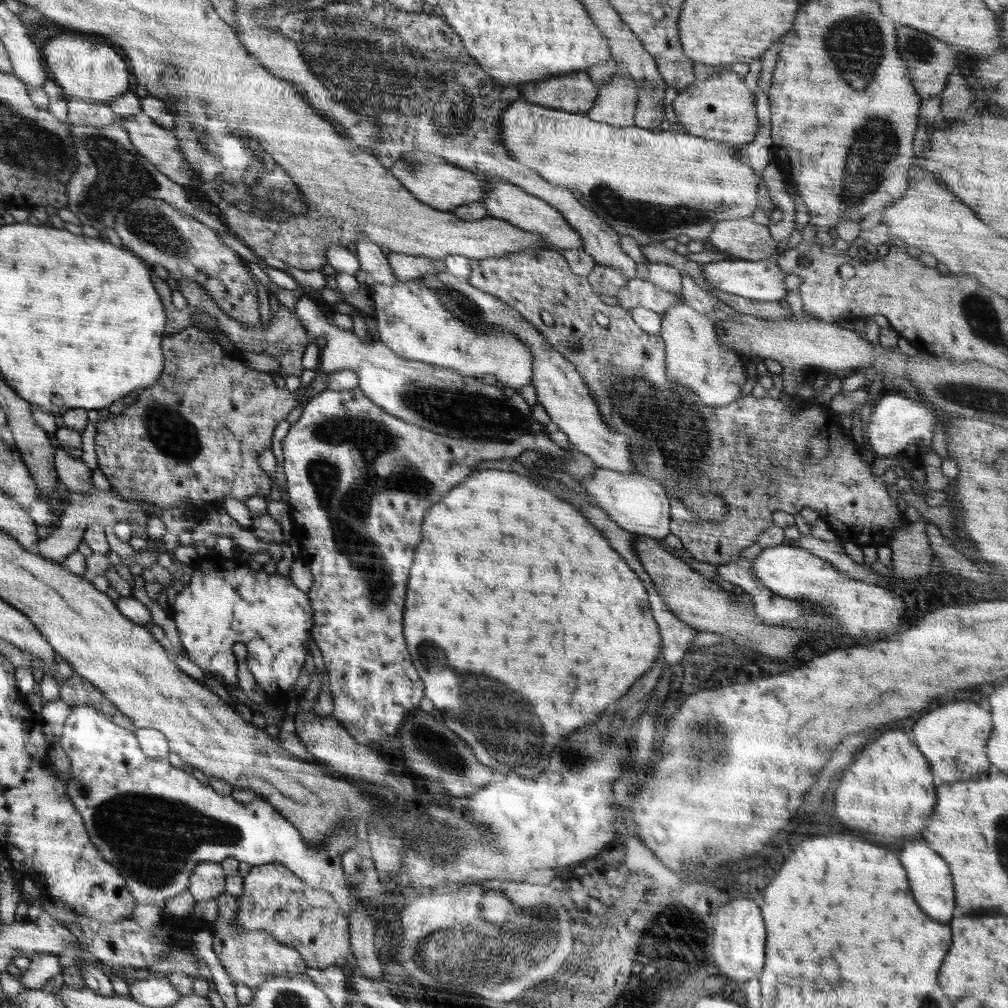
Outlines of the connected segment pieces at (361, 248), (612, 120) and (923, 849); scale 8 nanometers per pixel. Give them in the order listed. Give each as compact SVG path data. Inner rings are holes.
M358 233L358 241L356 241L356 252L360 262L360 270L356 272L356 280L365 287L372 287L380 283L392 286L397 283L397 276L392 274L392 268L388 264L387 256L382 253L378 245L372 241L362 237L364 233Z
M616 70L606 84L598 86L594 104L584 114L596 122L629 127L634 125L636 107L637 90L633 76Z
M918 842L912 846L906 846L900 854L900 862L908 874L908 882L912 888L912 894L916 898L916 904L934 920L938 922L948 922L952 920L954 912L954 886L952 886L952 876L948 870L948 864L932 852L926 842Z

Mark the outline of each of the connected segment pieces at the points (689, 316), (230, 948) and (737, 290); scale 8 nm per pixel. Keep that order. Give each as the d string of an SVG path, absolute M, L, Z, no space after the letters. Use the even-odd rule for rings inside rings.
M676 304L661 316L660 336L667 348L666 377L693 390L704 404L711 407L726 406L740 397L747 381L744 374L744 358L728 348L718 336L715 321L708 315L696 312L688 304Z
M224 892L215 899L219 909L218 917L210 928L213 932L213 951L234 981L242 981L255 993L259 986L269 978L277 976L290 977L305 972L308 966L302 955L298 954L296 950L278 942L265 930L250 931L239 928L239 924L235 922L238 912L236 897Z
M787 241L778 243L776 255L770 256L765 260L748 261L731 258L731 260L704 264L702 273L704 273L707 286L713 288L714 291L726 292L728 295L742 296L749 300L782 302L788 294L783 283L787 275L778 267L778 258L780 258L780 254L789 249L787 243Z

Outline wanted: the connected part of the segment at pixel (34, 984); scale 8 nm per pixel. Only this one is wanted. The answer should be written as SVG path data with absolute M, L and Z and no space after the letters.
M40 952L31 958L25 972L16 973L20 984L26 989L42 989L53 976L60 974L64 966L58 963L59 954L56 952Z

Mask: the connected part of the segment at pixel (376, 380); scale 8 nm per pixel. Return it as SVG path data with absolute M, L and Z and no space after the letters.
M304 293L298 296L298 303L294 307L294 314L307 330L310 337L323 336L327 343L320 349L320 369L324 373L350 370L358 375L358 388L374 404L383 408L388 414L415 424L424 430L435 432L440 436L456 436L464 440L482 440L490 443L511 443L529 432L531 424L536 422L532 418L531 406L519 395L519 391L500 390L494 385L482 383L480 378L460 376L450 368L440 368L424 364L417 360L410 360L398 356L382 341L364 342L353 331L340 329L331 318L322 315L319 306Z

